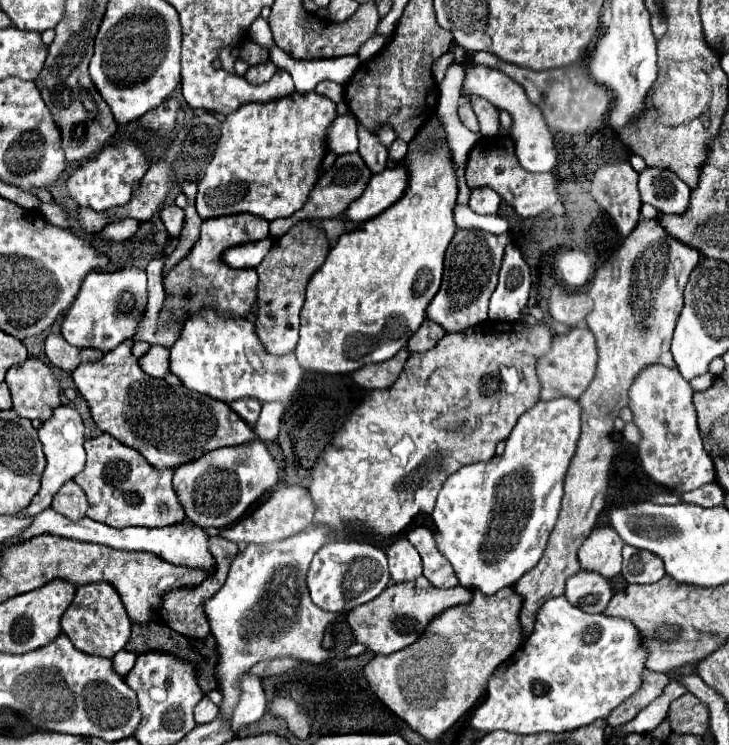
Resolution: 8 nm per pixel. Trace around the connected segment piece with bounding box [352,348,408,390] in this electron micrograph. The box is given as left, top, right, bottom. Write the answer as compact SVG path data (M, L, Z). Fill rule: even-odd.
M400 350L400 354L396 354L396 358L390 358L388 362L380 362L380 364L368 364L362 366L360 370L356 370L352 374L352 380L362 386L364 390L376 390L376 388L388 388L396 382L404 362L408 358L408 350Z

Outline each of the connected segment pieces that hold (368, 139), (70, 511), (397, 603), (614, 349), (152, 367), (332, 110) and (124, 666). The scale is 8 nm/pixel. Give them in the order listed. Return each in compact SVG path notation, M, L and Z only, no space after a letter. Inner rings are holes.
M357 119L357 129L359 138L358 154L364 158L366 166L370 168L372 174L382 172L386 168L386 160L388 160L388 148L380 144L380 140L376 138L376 134L368 132L366 128Z
M68 480L58 490L52 508L70 520L80 520L86 516L86 494L74 480Z
M424 576L404 582L404 584L390 584L380 598L366 602L364 606L356 606L348 614L348 624L356 636L356 642L364 644L374 654L392 654L410 644L414 644L426 630L426 626L444 610L468 604L472 600L472 592L464 590L464 586L454 586L448 590L432 586Z
M662 214L654 218L642 218L632 234L624 240L622 248L616 252L614 260L620 262L618 282L612 278L612 264L604 264L588 286L588 296L594 300L594 308L586 322L596 336L598 346L598 366L596 376L588 390L580 396L582 406L582 436L578 440L576 454L566 472L564 498L558 522L548 538L548 546L538 566L524 574L516 582L514 592L522 596L520 624L522 640L532 634L536 620L536 610L548 600L564 594L566 580L580 570L578 548L588 538L590 530L596 526L596 518L604 508L608 470L614 456L614 442L610 440L612 422L618 412L628 404L628 388L636 374L650 364L674 366L670 354L670 340L676 326L676 318L682 310L682 292L694 270L700 254L676 238L668 238L660 226Z
M150 346L150 350L138 360L140 368L154 378L164 378L168 374L168 348L166 346Z
M316 92L298 94L280 98L268 104L244 104L236 112L228 114L222 124L222 134L218 140L218 148L214 152L212 162L206 168L206 176L198 184L196 196L196 210L202 220L216 218L216 216L230 216L248 212L266 220L288 218L298 212L314 182L318 180L318 166L324 158L324 138L328 124L336 118L336 104L330 98L324 98Z
M120 650L120 654L116 654L116 656L112 658L112 666L114 666L114 670L116 670L120 676L126 676L128 670L134 666L134 660L136 660L136 654L126 652L126 650Z

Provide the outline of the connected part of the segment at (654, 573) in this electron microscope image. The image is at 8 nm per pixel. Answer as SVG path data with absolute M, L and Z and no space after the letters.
M624 546L624 566L622 566L622 576L628 582L634 584L652 584L664 576L664 564L662 560L648 552L640 550L634 546Z

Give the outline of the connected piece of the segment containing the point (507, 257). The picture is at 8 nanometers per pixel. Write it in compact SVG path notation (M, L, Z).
M506 246L498 286L489 302L488 318L494 322L515 322L528 302L532 278L520 250Z

